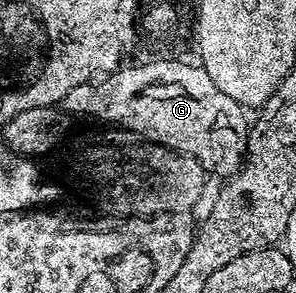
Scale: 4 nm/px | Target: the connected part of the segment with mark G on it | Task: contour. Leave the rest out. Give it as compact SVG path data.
M162 59L125 67L109 72L103 78L104 81L91 81L72 89L68 96L62 99L61 110L98 119L106 123L104 125L126 130L147 142L191 156L213 178L227 179L238 174L246 157L250 124L249 118L246 119L247 112L242 104L233 101L232 97L216 88L212 77L209 77L201 64L190 65L182 61Z

